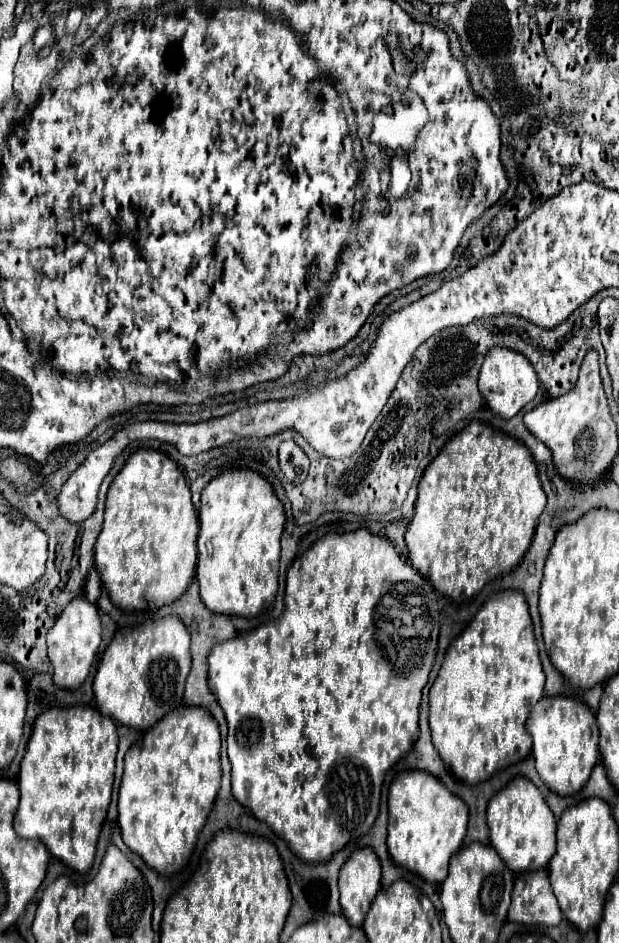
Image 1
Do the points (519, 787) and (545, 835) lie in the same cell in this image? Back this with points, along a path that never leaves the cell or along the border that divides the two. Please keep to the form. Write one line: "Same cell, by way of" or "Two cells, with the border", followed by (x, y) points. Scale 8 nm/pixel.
Same cell, by way of (538, 806)

